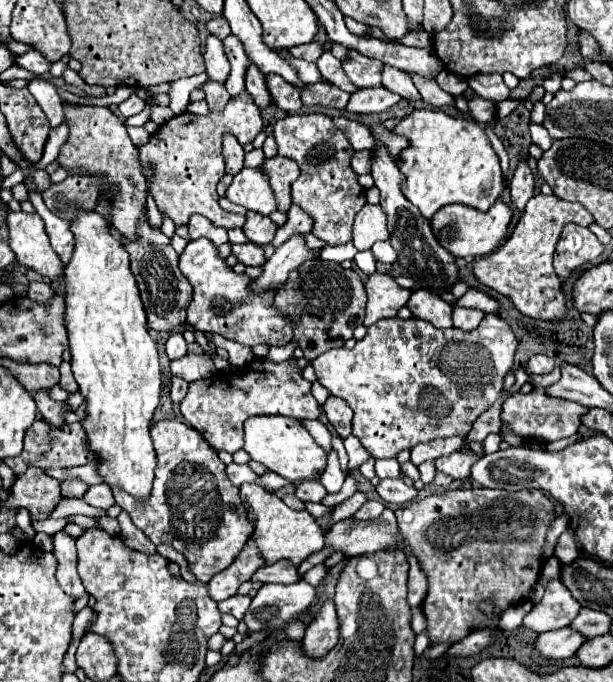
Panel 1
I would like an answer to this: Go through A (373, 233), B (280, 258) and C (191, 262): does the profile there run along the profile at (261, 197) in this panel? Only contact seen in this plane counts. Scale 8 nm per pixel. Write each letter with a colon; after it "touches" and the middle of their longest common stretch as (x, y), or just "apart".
A: apart
B: apart
C: apart

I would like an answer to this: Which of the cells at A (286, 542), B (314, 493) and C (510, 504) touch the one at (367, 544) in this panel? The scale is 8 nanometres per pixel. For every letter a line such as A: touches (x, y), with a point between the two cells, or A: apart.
A: touches (323, 538)
B: apart
C: touches (397, 525)

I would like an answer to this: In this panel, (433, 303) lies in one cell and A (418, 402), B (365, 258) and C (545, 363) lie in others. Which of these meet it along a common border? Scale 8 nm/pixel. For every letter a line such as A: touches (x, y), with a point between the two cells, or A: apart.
A: touches (432, 323)
B: apart
C: apart

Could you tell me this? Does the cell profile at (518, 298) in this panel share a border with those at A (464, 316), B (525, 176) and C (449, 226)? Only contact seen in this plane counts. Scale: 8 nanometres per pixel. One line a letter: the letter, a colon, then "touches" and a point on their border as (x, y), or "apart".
A: apart
B: touches (527, 202)
C: touches (493, 250)

